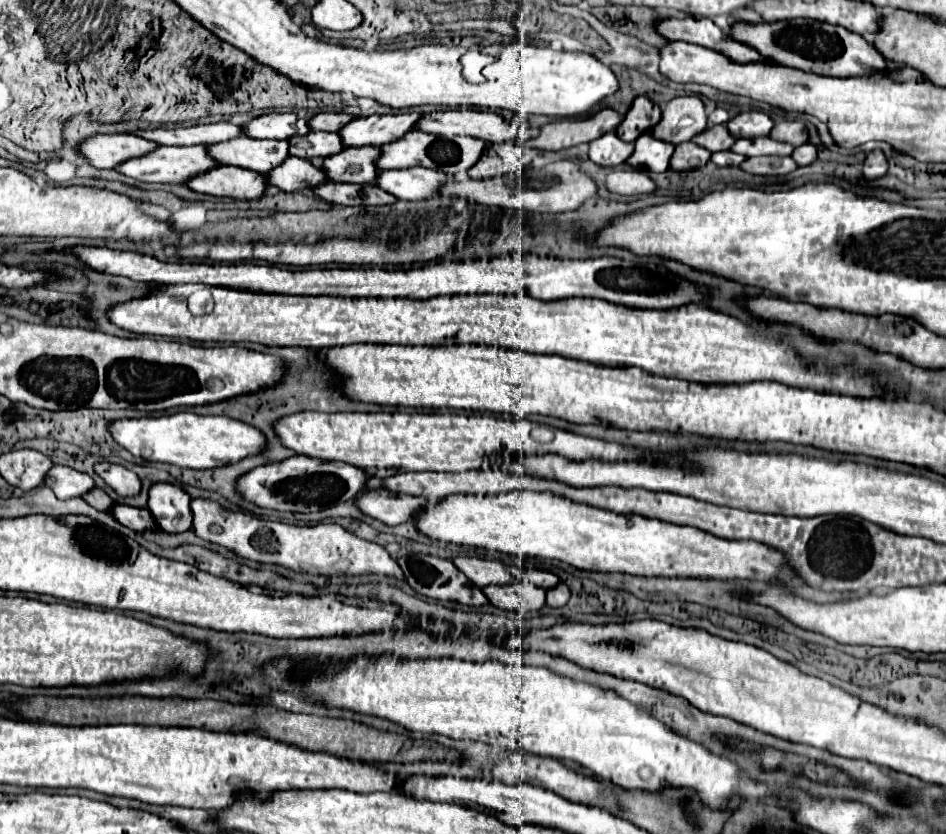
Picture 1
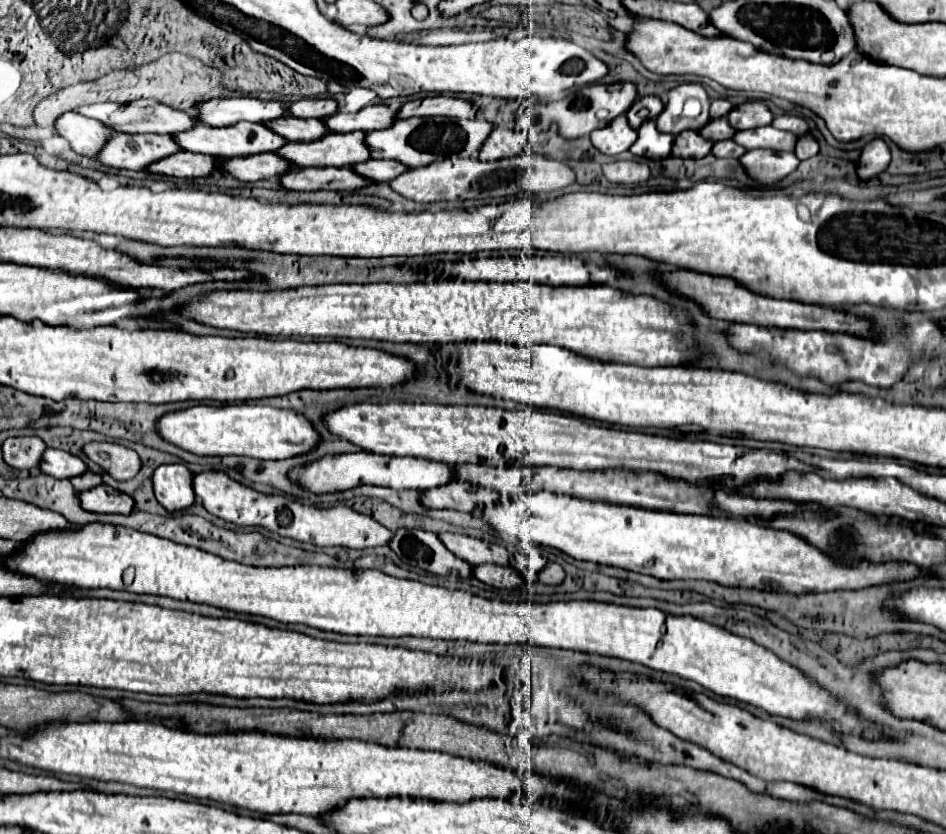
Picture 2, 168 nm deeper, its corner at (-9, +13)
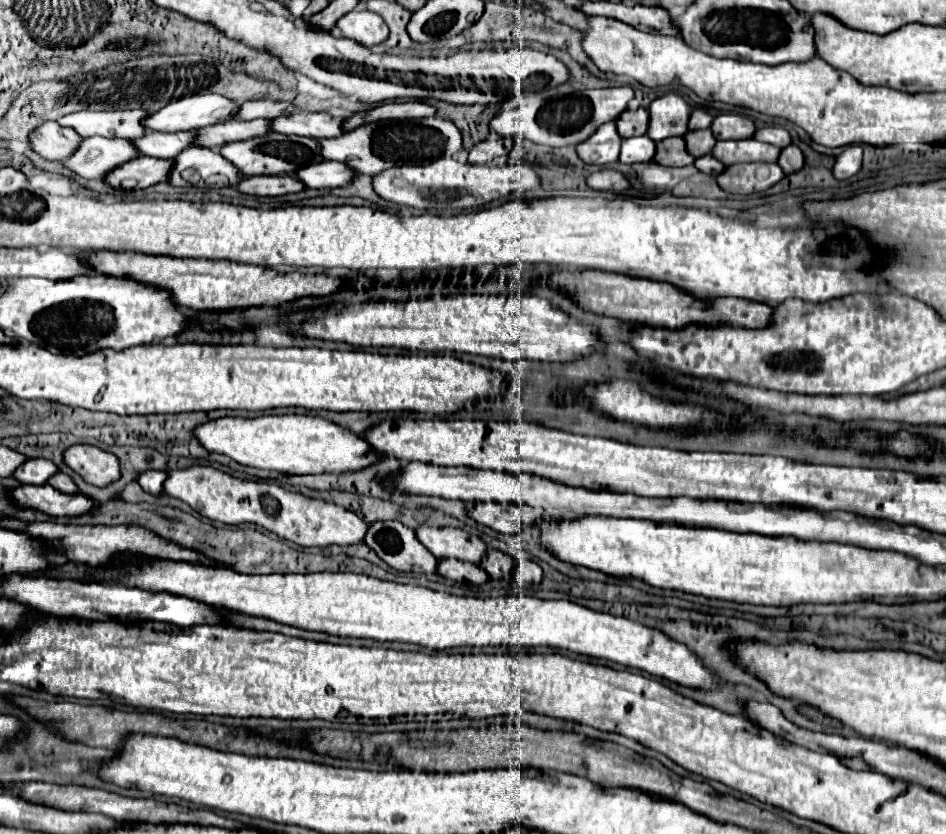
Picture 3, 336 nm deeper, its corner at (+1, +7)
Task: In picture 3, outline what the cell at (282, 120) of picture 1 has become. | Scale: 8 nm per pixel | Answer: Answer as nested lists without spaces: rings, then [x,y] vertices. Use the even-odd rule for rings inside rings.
[[[195,94],[185,96],[183,100],[173,100],[159,112],[145,116],[143,126],[157,132],[197,130],[233,118],[237,108],[235,102],[219,94]]]

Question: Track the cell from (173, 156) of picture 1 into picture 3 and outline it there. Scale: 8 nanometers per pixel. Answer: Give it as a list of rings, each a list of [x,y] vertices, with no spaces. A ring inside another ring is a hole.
[[[91,136],[91,140],[83,140],[77,146],[63,166],[81,178],[105,178],[111,168],[117,168],[137,156],[139,152],[129,140],[107,140],[101,136]]]

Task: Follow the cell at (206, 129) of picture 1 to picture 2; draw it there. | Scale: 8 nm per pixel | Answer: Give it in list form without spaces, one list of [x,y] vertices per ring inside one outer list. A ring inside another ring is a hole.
[[[137,100],[137,102],[129,102],[129,104],[115,104],[115,102],[105,102],[105,104],[91,104],[91,106],[83,106],[77,108],[79,114],[87,116],[87,118],[95,118],[105,122],[107,126],[115,128],[117,132],[127,132],[127,134],[179,134],[181,130],[189,130],[193,126],[199,126],[197,116],[181,112],[181,110],[173,110],[165,104],[159,104],[155,100]]]

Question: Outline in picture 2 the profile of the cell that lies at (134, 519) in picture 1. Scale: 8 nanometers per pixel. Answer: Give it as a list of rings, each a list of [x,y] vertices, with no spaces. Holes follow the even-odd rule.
[[[99,484],[93,490],[81,492],[81,506],[91,512],[111,512],[111,514],[131,514],[135,502],[131,496],[113,490],[111,486]]]

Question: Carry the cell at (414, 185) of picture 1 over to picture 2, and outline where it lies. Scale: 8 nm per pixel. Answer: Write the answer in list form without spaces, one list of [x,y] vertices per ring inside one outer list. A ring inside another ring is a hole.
[[[367,160],[353,168],[361,176],[373,182],[391,182],[393,178],[397,178],[397,174],[403,174],[405,170],[409,170],[407,166],[401,166],[401,162],[393,162],[393,160]]]

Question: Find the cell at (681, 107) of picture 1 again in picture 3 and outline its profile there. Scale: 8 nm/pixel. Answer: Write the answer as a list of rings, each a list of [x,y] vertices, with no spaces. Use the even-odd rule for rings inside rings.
[[[665,94],[649,106],[649,130],[647,136],[659,142],[671,136],[683,136],[687,132],[691,108],[679,94]]]

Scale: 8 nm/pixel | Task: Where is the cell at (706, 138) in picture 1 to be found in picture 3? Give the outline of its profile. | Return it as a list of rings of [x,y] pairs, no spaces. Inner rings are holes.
[[[707,128],[707,130],[687,132],[687,134],[683,136],[683,140],[685,140],[685,144],[687,144],[687,150],[689,150],[695,158],[709,154],[711,148],[713,148],[715,142],[717,142],[717,140],[713,138],[713,134],[711,134],[709,128]]]

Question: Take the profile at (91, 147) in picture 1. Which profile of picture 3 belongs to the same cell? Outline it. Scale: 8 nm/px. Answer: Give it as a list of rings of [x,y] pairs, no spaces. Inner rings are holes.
[[[47,122],[29,136],[31,150],[37,152],[45,160],[67,160],[71,152],[75,152],[75,144],[81,142],[81,136],[71,128],[61,128],[57,122]]]

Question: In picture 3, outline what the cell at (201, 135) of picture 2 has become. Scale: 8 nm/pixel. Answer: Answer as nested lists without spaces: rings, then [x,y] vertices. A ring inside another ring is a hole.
[[[145,132],[139,140],[131,140],[131,142],[135,142],[135,148],[139,148],[143,156],[173,160],[183,148],[193,146],[193,138],[195,132],[173,132],[173,134]]]

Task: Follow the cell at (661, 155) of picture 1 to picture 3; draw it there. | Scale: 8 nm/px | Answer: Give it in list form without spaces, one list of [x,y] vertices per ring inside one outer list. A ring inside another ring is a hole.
[[[649,136],[627,138],[621,146],[621,162],[635,164],[635,162],[649,162],[655,156],[655,142]]]

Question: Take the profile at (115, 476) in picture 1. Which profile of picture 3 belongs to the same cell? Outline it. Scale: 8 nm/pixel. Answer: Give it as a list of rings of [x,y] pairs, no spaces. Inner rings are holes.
[[[75,444],[63,452],[63,462],[93,486],[107,486],[121,476],[119,460],[97,446]]]

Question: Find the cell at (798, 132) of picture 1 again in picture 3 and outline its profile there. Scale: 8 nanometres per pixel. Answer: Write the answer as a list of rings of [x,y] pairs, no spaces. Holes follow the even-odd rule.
[[[765,126],[765,128],[759,128],[755,134],[753,134],[755,140],[759,142],[767,142],[767,144],[775,144],[777,148],[785,148],[791,144],[791,138],[789,138],[789,132],[781,126]]]

